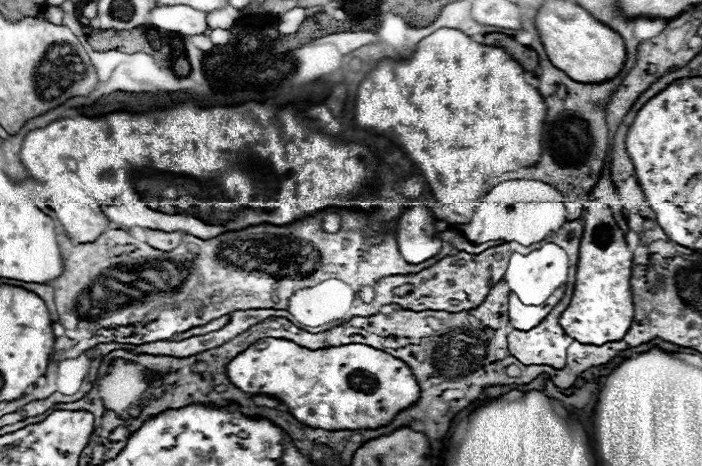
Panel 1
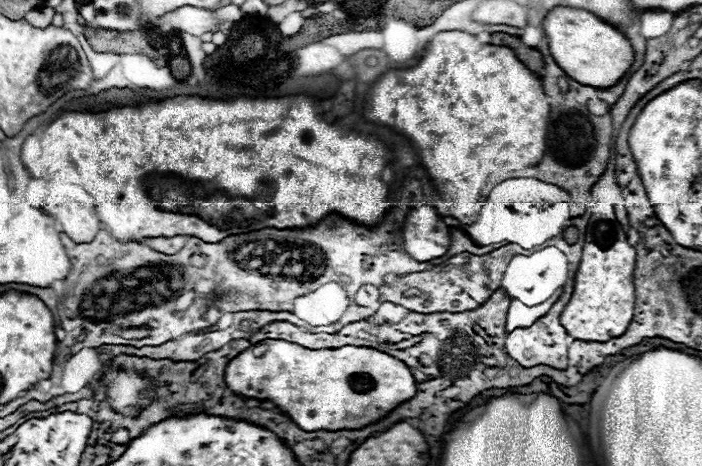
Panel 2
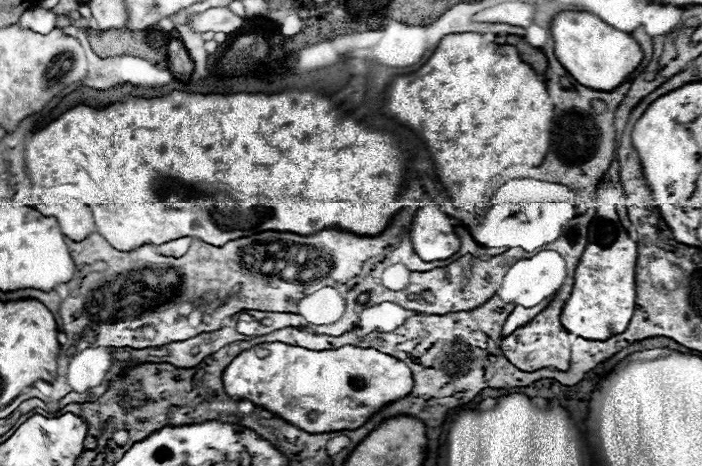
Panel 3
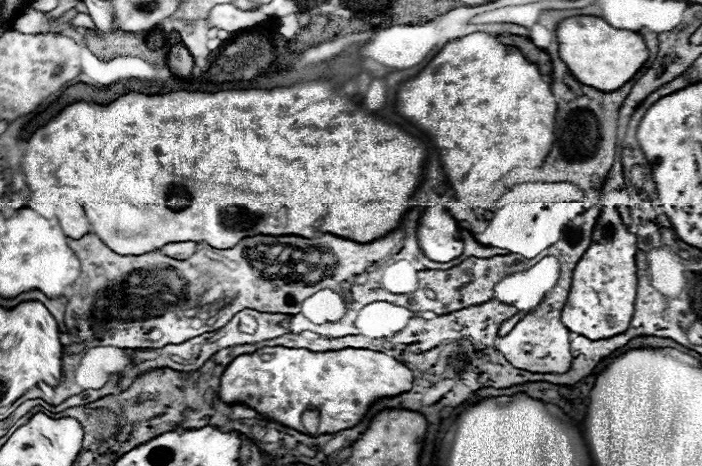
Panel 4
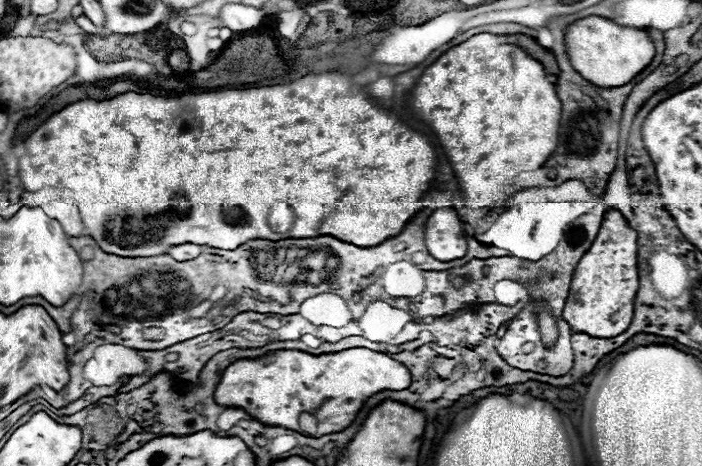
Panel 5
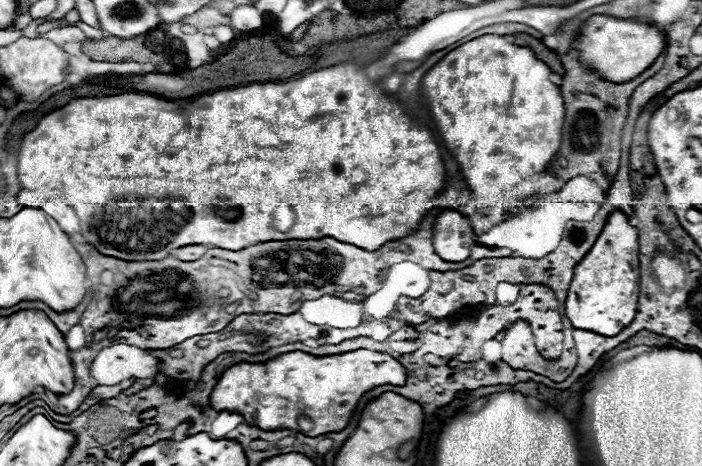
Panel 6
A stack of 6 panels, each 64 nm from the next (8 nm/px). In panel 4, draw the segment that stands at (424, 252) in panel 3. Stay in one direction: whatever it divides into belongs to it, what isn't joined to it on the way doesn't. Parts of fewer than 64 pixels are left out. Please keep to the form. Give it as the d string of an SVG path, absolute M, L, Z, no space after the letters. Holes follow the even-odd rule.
M430 206L418 228L418 242L424 254L436 262L450 262L464 252L456 218L442 206Z

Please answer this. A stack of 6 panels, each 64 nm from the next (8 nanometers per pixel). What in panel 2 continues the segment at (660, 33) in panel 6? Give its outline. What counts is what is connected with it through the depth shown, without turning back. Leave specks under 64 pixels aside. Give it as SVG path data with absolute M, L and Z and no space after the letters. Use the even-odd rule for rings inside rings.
M556 6L544 18L542 28L556 64L560 64L560 68L564 68L564 72L568 72L568 76L580 84L588 84L592 88L610 88L618 84L634 62L634 48L630 40L588 10Z

